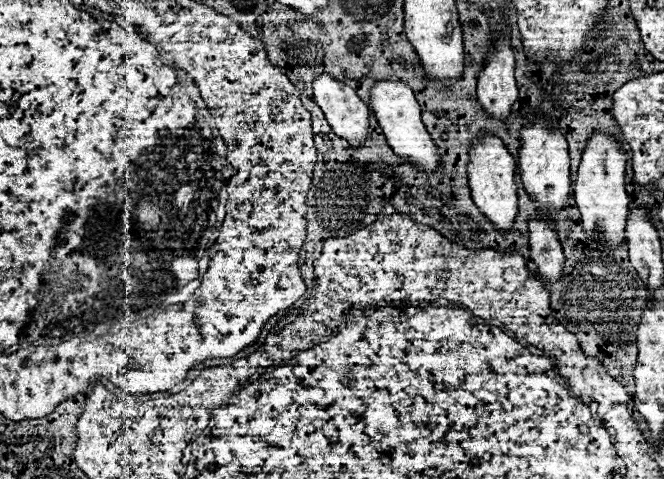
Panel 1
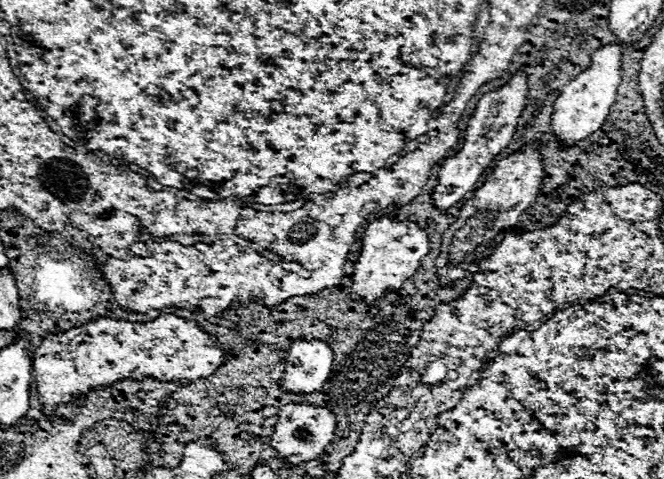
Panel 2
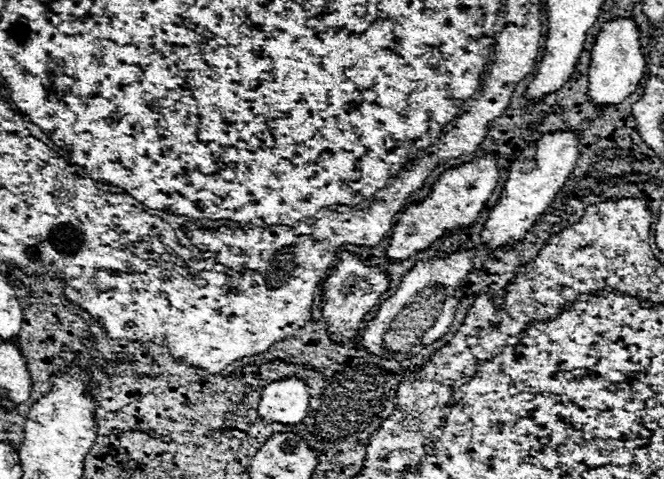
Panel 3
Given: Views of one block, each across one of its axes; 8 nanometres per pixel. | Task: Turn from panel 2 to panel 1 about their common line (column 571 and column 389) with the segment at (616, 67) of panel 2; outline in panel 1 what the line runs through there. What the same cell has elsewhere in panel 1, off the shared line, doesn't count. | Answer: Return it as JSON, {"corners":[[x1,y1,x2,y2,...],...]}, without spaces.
{"corners":[[382,80,372,88,370,96,370,108,376,112,378,124,390,144,390,148,396,152,396,156,406,158,418,172,436,172,440,166,440,154,434,146,432,138,428,136,422,120,420,120,420,106,414,98,414,92,402,84,402,82,388,82]]}

